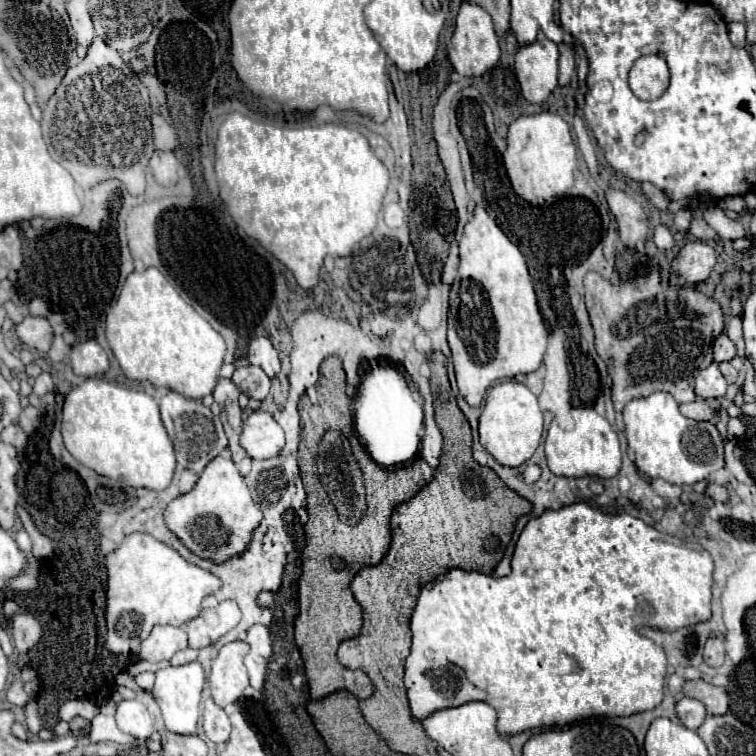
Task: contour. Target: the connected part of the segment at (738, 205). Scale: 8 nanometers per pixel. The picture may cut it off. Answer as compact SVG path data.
M732 195L732 197L720 199L720 201L718 201L718 207L720 207L720 209L732 209L732 211L736 211L738 215L742 215L742 213L746 211L746 205L744 205L744 201L742 201L740 195Z

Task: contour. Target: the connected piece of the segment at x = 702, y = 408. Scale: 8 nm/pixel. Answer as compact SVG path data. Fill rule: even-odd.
M696 399L692 403L680 405L680 413L694 419L694 421L710 421L710 417L714 415L712 407L704 399Z

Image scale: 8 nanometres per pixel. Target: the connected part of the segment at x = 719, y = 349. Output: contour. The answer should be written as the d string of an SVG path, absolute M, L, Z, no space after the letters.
M722 333L716 341L714 341L714 361L722 363L722 361L730 361L736 355L736 345L730 341L730 337L726 333Z

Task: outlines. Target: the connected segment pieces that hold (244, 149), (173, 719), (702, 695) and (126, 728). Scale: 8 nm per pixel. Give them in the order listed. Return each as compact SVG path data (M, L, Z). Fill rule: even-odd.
M230 113L226 117L226 121L220 125L218 131L218 141L216 141L216 179L220 185L220 199L224 201L230 217L234 219L234 223L246 231L248 237L254 237L266 251L274 253L274 257L278 257L278 261L292 271L292 275L296 277L298 285L302 289L314 289L318 285L320 279L320 269L324 263L326 255L336 255L336 257L348 257L354 249L354 245L358 241L362 241L366 235L372 233L372 229L376 227L376 219L378 219L378 211L382 207L382 199L388 187L388 171L382 165L382 161L378 161L372 153L372 149L368 147L368 141L352 129L346 129L342 125L322 125L322 127L302 127L302 129L280 129L274 125L266 125L266 123L258 123L252 121L250 117L242 115L242 113Z
M198 659L192 661L192 663L186 663L186 665L178 665L178 667L168 665L168 667L164 667L156 673L156 683L154 683L152 695L154 695L154 699L156 699L156 703L162 711L162 717L164 717L164 723L166 723L168 731L172 731L172 733L197 735L203 739L205 738L201 723L204 713L202 694L211 694L210 675L207 675Z
M698 679L698 681L686 681L682 691L686 697L702 701L706 705L706 711L712 715L724 715L728 711L728 693L722 687Z
M138 699L118 703L116 723L120 731L138 739L148 739L154 733L154 719Z

